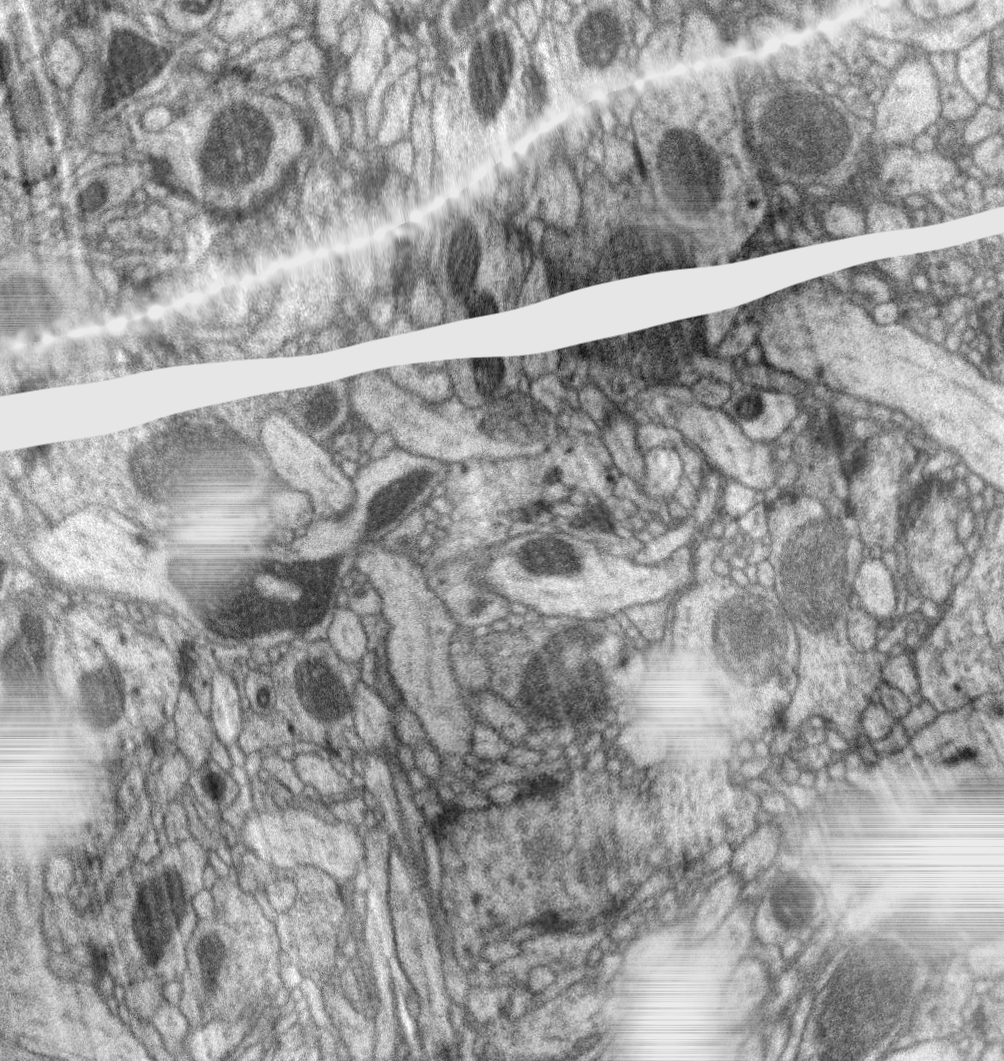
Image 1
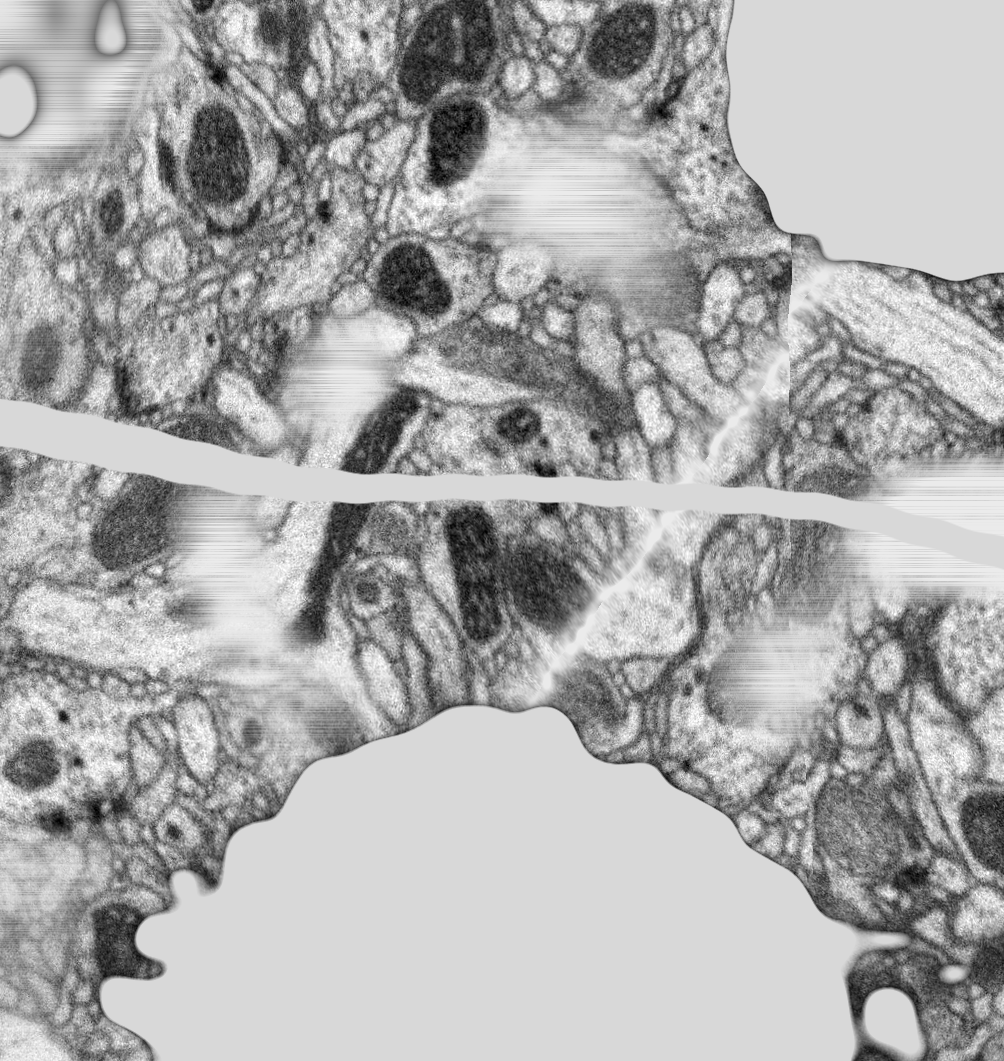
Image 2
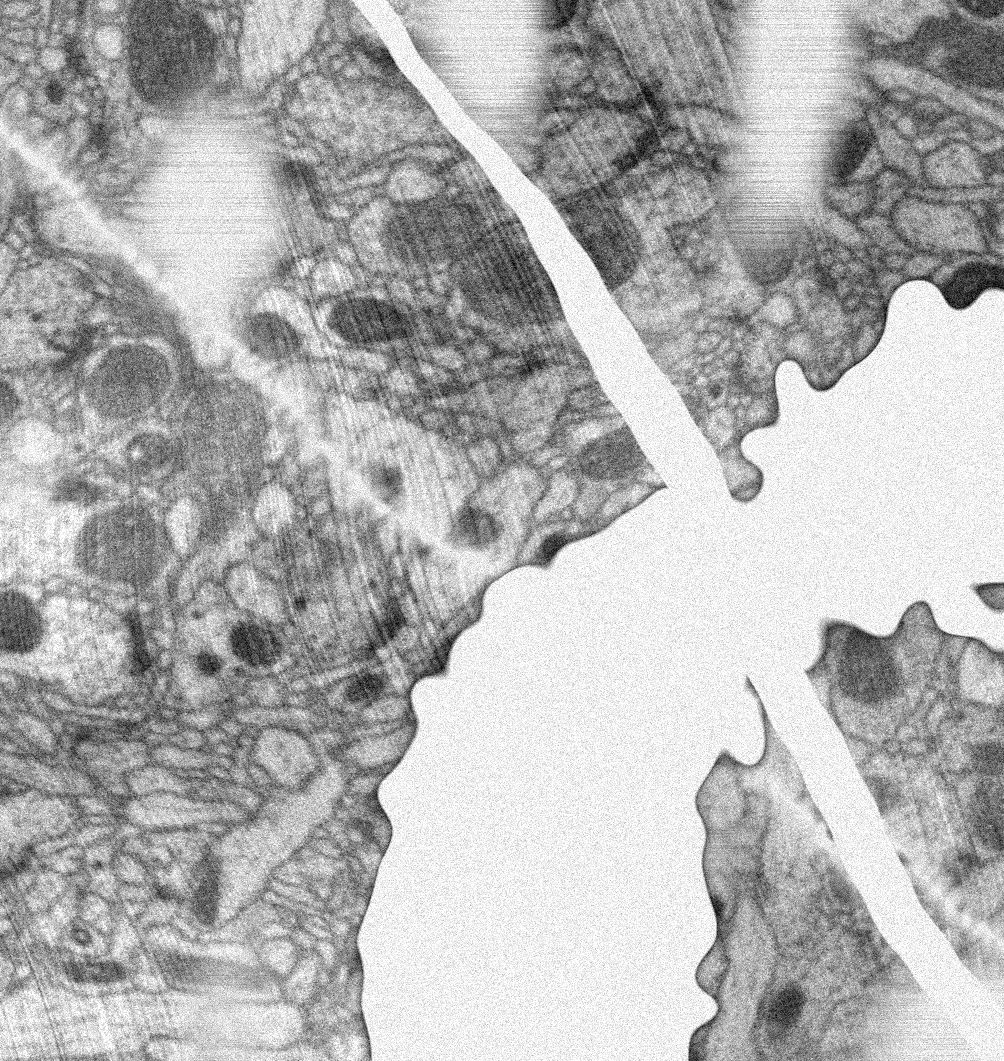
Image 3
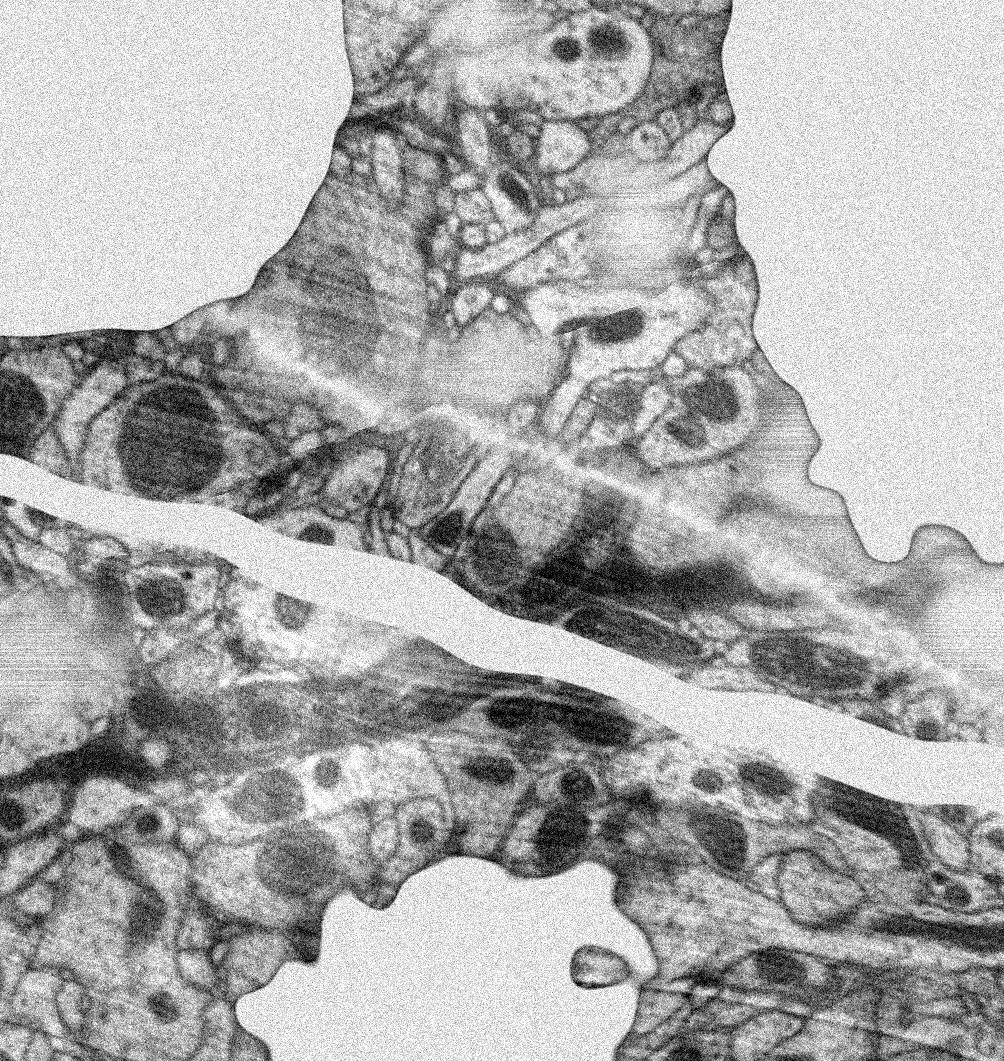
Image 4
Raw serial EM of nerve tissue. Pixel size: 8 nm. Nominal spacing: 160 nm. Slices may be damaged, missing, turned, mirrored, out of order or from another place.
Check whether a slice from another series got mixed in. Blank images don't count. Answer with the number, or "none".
4

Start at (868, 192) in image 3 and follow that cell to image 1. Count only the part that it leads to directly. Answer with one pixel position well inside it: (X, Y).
(756, 854)

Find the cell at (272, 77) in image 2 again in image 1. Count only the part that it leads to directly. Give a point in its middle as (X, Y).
(274, 45)

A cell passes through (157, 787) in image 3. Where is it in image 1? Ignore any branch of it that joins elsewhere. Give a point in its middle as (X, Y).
(365, 67)

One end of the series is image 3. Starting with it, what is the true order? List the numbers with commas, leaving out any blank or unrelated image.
3, 1, 2

